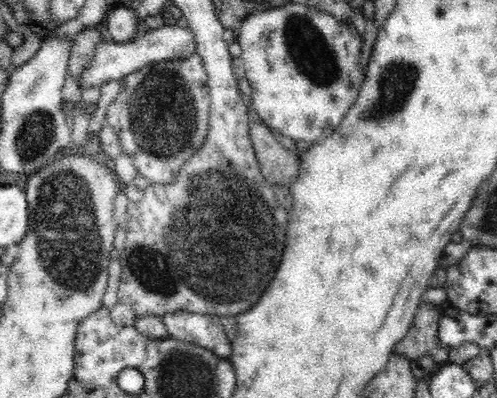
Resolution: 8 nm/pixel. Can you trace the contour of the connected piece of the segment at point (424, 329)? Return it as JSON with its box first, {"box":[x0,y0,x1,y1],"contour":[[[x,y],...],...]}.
{"box":[393,301,449,363],"contour":[[[422,301],[415,313],[413,322],[409,327],[408,333],[393,346],[394,352],[409,359],[411,362],[413,359],[417,359],[423,355],[430,354],[434,357],[435,362],[449,363],[449,348],[443,348],[438,342],[438,322],[440,319],[439,307]]]}

